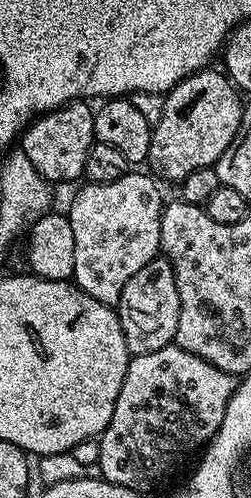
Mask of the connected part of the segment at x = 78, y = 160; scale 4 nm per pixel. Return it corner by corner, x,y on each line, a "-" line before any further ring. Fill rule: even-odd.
78,99
67,102
60,109
40,114
29,122
28,129
19,138
19,148
25,152
27,159
31,159
35,171
39,171
46,181
73,181
84,174
87,151
91,151
95,140
94,112
94,106
88,100

